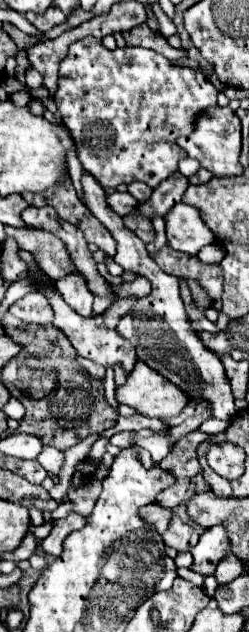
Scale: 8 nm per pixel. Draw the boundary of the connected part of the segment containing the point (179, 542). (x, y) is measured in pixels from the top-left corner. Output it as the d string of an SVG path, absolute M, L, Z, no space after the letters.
M172 516L170 526L168 526L168 530L164 532L162 540L164 540L166 546L172 546L172 548L176 548L176 550L188 550L188 546L190 546L188 540L190 540L192 532L194 532L192 526L184 524L178 516Z

